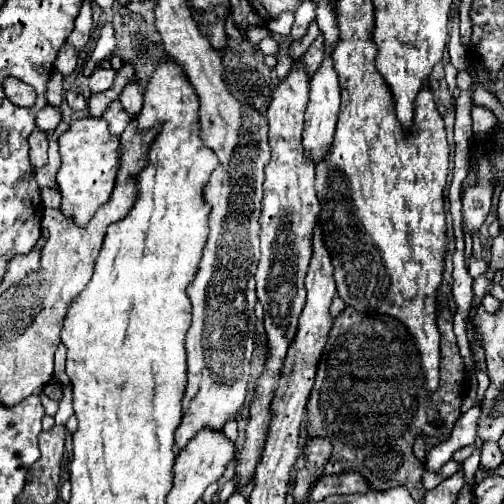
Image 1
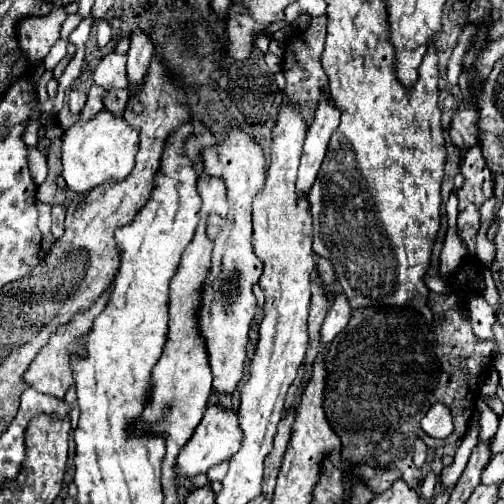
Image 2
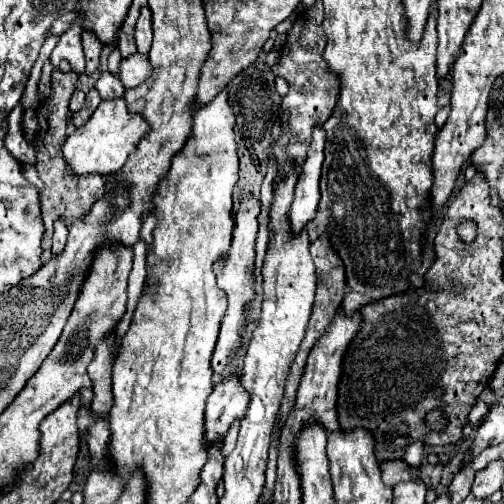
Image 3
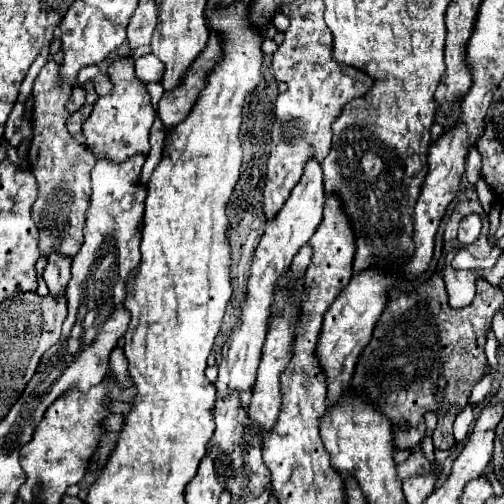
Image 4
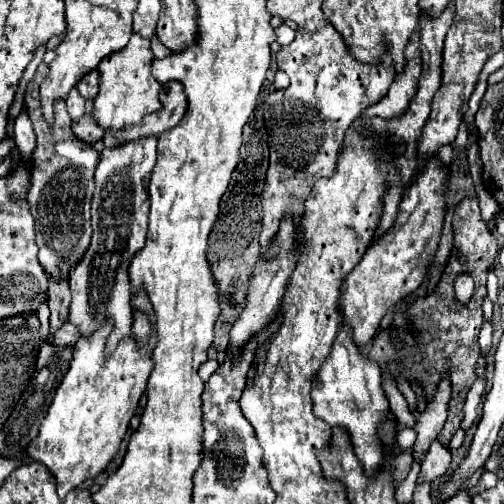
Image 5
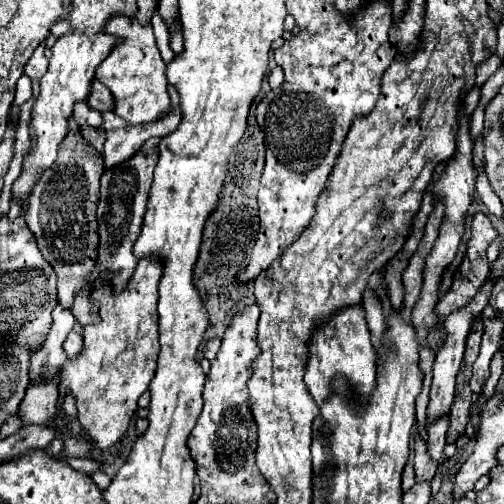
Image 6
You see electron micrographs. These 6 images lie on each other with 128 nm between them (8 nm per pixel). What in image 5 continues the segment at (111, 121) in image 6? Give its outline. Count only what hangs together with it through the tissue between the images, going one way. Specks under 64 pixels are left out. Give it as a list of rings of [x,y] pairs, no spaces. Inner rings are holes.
[[[178,80],[166,82],[160,90],[160,102],[162,102],[162,110],[154,112],[152,116],[146,116],[144,122],[140,126],[132,126],[120,132],[108,132],[104,136],[104,146],[118,146],[124,142],[132,142],[138,140],[142,136],[158,136],[170,128],[174,128],[184,112],[186,112],[186,96],[184,96],[184,88],[178,84]]]

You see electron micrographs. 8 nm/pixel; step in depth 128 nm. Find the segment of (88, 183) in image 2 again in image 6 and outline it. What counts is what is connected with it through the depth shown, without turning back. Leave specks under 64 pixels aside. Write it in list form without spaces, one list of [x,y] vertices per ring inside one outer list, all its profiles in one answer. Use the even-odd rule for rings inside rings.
[[[114,16],[108,20],[106,28],[108,34],[124,38],[108,58],[96,68],[96,80],[100,80],[112,92],[114,106],[112,112],[130,124],[148,124],[160,118],[170,110],[170,96],[168,96],[168,82],[164,76],[164,60],[156,48],[156,40],[152,34],[152,26],[142,26],[138,20],[128,20],[124,16]]]

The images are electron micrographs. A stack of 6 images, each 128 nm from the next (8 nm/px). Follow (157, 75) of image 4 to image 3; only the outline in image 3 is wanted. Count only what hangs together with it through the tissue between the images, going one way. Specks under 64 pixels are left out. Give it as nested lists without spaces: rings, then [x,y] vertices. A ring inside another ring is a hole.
[[[132,54],[120,62],[120,70],[118,70],[116,78],[120,80],[120,84],[124,88],[134,88],[148,78],[150,70],[152,70],[152,66],[148,62],[148,56]]]

